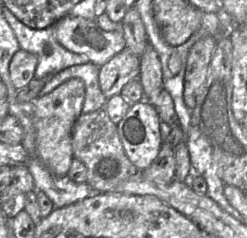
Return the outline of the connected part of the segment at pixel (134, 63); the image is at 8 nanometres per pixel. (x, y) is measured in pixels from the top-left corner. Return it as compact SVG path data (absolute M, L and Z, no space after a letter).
M125 47L99 66L99 85L108 99L120 94L123 86L131 79L138 78L140 57Z

